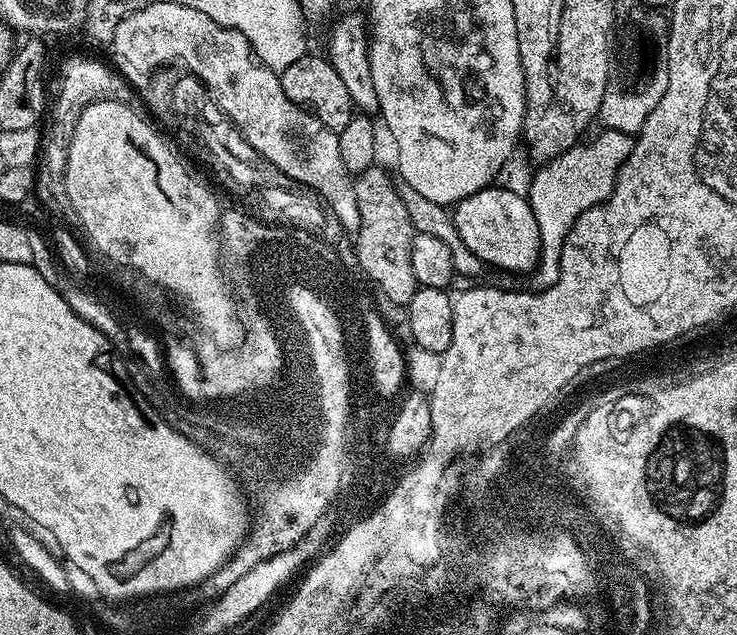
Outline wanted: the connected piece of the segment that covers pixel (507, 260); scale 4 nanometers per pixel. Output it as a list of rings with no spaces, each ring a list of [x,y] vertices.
[[[496,187],[483,188],[457,202],[451,209],[454,226],[461,234],[466,249],[477,255],[484,266],[493,264],[506,272],[531,273],[540,262],[540,239],[538,222],[534,222],[528,197],[521,193],[519,196],[508,188]]]

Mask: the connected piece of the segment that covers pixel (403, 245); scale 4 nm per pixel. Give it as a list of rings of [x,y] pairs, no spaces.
[[[368,168],[354,180],[354,198],[358,198],[360,228],[354,233],[356,260],[360,268],[380,287],[380,292],[392,304],[406,306],[418,287],[414,266],[410,266],[410,246],[414,231],[410,217],[399,197],[399,187],[380,169]]]

